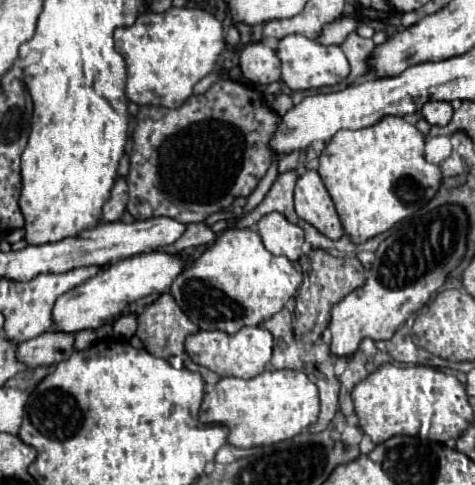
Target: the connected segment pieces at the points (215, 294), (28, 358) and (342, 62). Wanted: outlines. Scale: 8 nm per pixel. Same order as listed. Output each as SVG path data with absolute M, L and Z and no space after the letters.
M227 229L171 285L171 295L199 329L237 333L245 325L261 325L297 295L303 281L287 257L275 257L251 229Z
M45 331L17 345L17 361L23 361L27 367L55 365L71 357L73 339L75 339L73 333Z
M301 35L283 37L277 43L277 57L281 59L281 81L291 91L305 91L305 89L319 89L327 85L337 85L349 75L349 63L343 55L339 45L321 45L319 41L309 41Z

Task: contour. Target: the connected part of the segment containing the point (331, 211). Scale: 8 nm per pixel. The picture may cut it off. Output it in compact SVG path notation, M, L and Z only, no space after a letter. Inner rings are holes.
M305 171L295 185L295 211L325 237L337 241L345 235L333 201L317 171Z

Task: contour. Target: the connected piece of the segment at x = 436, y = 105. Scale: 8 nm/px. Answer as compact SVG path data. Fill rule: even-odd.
M429 101L423 105L423 117L431 125L447 125L453 117L453 107L449 101Z

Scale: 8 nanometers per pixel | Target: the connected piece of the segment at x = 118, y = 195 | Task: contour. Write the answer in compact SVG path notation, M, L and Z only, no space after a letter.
M119 177L113 185L111 199L103 207L103 221L105 223L119 221L125 211L125 205L127 205L127 183L125 183L125 177Z

